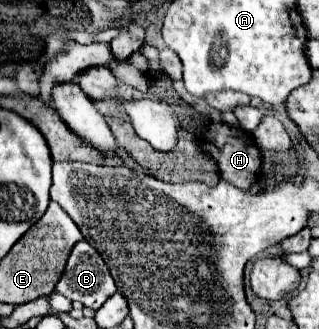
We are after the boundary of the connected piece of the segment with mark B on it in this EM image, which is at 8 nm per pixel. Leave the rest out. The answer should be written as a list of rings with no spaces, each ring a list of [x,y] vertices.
[[[80,241],[70,253],[56,291],[70,301],[80,301],[84,307],[98,311],[100,305],[116,293],[116,283],[96,249]]]

